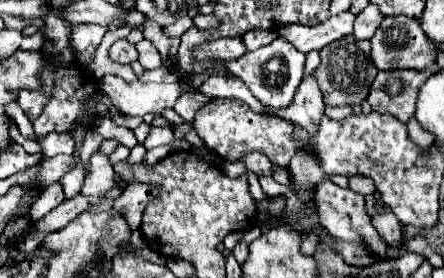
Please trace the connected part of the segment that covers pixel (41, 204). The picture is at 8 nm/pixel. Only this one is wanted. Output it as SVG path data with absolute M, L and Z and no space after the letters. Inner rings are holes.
M54 182L54 184L50 184L44 192L42 192L42 196L34 202L34 208L32 208L32 214L30 214L30 218L32 220L38 220L38 218L44 218L46 216L46 212L50 212L50 210L54 210L62 200L64 200L66 196L64 196L64 190L62 190L62 184L60 182Z

